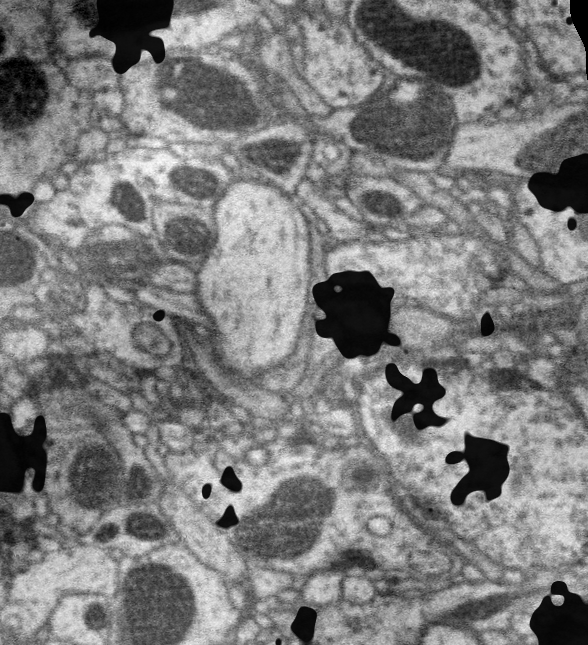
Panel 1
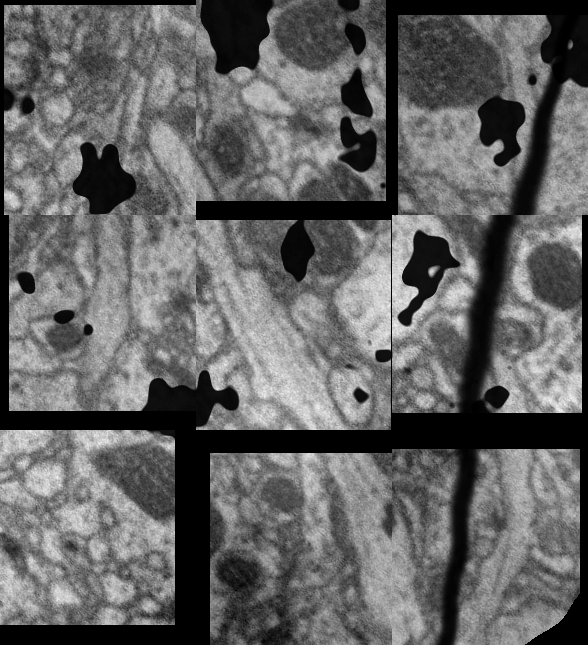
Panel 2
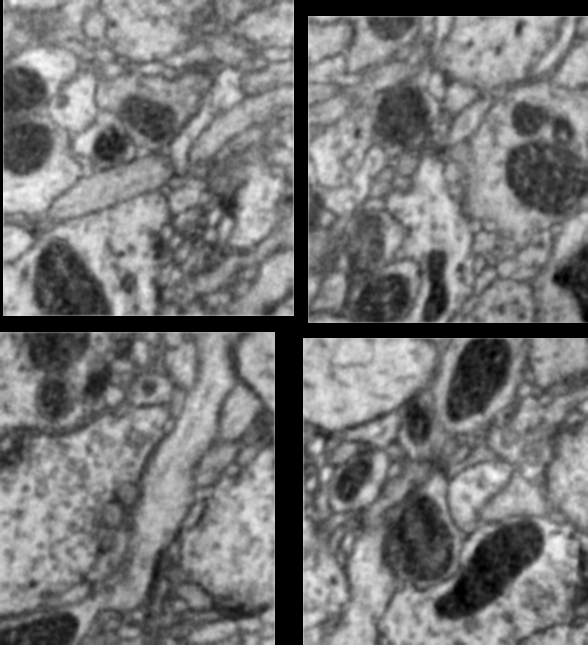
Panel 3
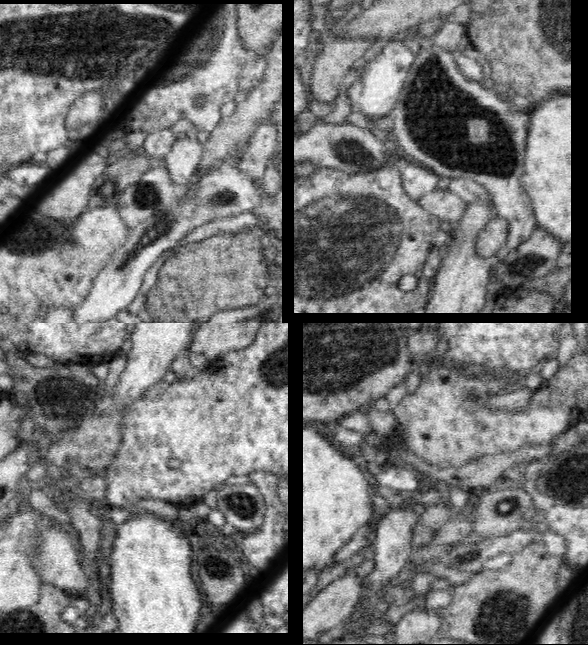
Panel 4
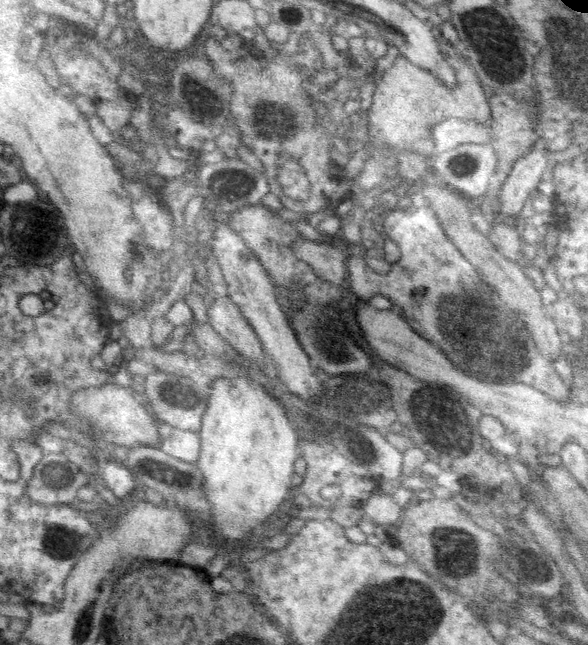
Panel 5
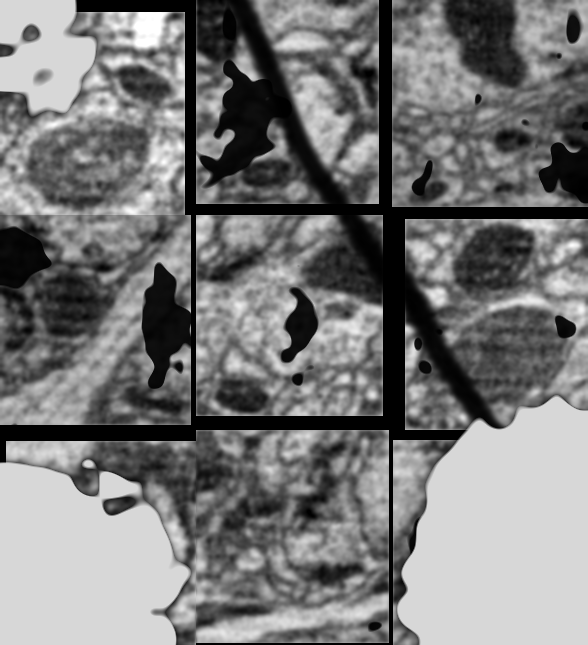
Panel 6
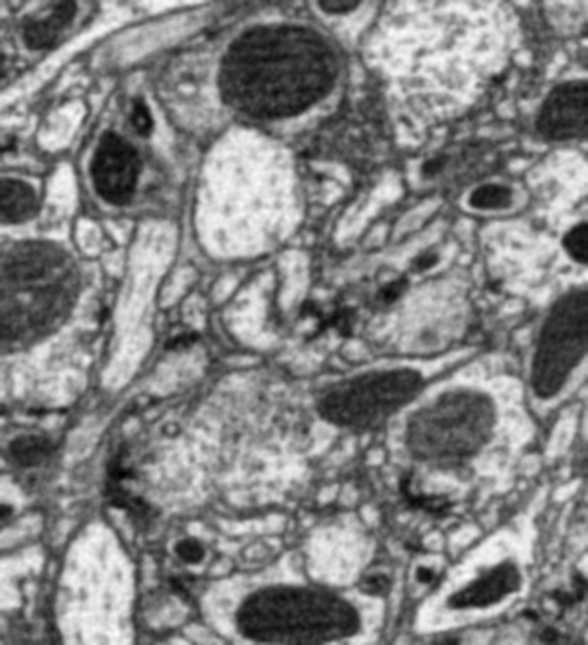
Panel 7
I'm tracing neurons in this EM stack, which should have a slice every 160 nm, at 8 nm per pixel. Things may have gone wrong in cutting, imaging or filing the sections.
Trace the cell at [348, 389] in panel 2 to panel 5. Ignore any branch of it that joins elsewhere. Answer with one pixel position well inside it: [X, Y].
[227, 321]

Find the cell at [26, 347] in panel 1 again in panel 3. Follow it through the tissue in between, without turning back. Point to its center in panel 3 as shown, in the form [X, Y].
[337, 151]

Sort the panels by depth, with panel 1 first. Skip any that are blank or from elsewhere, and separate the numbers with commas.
1, 3, 2, 5, 6, 4, 7

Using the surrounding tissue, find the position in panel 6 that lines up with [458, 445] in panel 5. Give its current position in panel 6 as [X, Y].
[515, 238]

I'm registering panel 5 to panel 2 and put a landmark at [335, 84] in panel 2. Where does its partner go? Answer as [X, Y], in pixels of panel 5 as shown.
[404, 536]

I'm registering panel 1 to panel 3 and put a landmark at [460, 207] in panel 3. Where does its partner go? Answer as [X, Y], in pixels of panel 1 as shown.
[73, 180]

